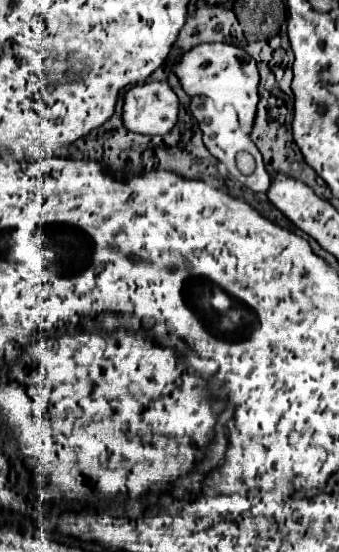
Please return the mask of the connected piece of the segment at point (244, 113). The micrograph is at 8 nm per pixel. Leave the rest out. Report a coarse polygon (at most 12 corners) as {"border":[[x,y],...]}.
{"border":[[202,43],[176,67],[190,97],[232,105],[252,133],[256,61],[228,43]]}

